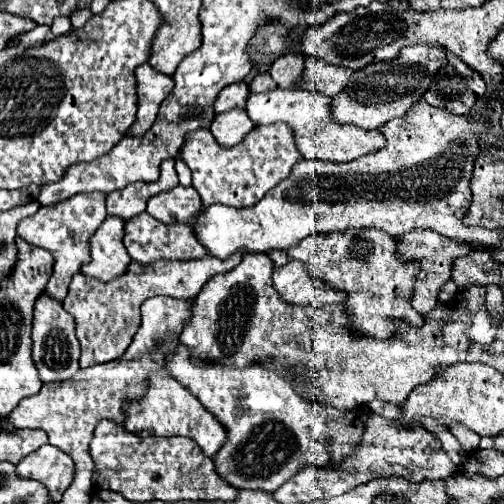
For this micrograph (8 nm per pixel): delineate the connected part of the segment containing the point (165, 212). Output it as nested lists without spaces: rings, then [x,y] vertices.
[[[178,185],[170,191],[154,195],[148,201],[146,211],[162,223],[188,223],[190,217],[194,217],[194,213],[200,213],[200,195],[194,187]]]

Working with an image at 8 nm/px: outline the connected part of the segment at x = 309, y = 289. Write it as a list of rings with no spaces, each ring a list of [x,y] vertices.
[[[288,261],[282,267],[274,267],[272,273],[272,287],[280,293],[282,301],[288,301],[288,305],[308,307],[308,305],[326,305],[326,303],[342,303],[344,293],[338,293],[336,289],[330,289],[322,285],[320,281],[314,281],[306,265],[300,261]]]

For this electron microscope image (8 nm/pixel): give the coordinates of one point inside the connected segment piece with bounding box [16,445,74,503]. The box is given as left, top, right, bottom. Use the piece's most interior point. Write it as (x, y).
(50, 466)

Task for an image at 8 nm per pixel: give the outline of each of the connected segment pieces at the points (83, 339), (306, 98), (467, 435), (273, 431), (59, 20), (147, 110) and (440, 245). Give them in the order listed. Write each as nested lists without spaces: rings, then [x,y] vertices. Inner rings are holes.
[[[234,253],[228,261],[204,255],[196,261],[156,261],[156,265],[136,265],[132,261],[124,275],[104,283],[94,277],[74,275],[68,285],[68,295],[64,299],[64,309],[76,319],[76,337],[80,341],[80,367],[92,367],[98,363],[108,363],[124,353],[132,343],[134,333],[140,327],[140,305],[156,295],[176,293],[180,299],[194,299],[202,285],[214,275],[234,269],[244,253]]]
[[[274,89],[266,93],[252,93],[248,97],[248,115],[254,125],[270,125],[276,121],[288,123],[296,133],[298,151],[306,159],[322,159],[322,161],[354,161],[362,155],[374,153],[386,145],[384,135],[378,129],[360,129],[358,125],[340,125],[330,115],[330,99],[322,93],[312,91],[294,91],[294,89]]]
[[[454,425],[450,431],[459,441],[465,452],[472,453],[479,448],[481,437],[472,430],[466,429],[462,425]]]
[[[178,345],[174,355],[168,355],[164,369],[182,381],[200,403],[224,425],[228,441],[216,453],[214,469],[220,477],[236,489],[264,489],[274,493],[284,481],[288,481],[300,469],[312,465],[324,465],[328,461],[328,419],[338,419],[340,411],[320,409],[312,401],[306,401],[292,389],[290,381],[284,381],[274,369],[262,365],[250,365],[244,369],[224,365],[200,365],[190,359],[184,345]]]
[[[56,17],[56,21],[54,21],[54,23],[52,23],[52,27],[50,27],[52,37],[60,37],[60,35],[70,33],[70,31],[72,31],[70,17]]]
[[[148,63],[136,69],[136,81],[138,81],[138,113],[136,113],[136,121],[127,132],[130,137],[140,137],[152,127],[160,103],[168,97],[168,93],[174,87],[170,75],[156,71]]]
[[[415,229],[403,236],[397,238],[398,255],[405,261],[411,259],[420,260],[419,271],[416,275],[416,283],[414,283],[414,289],[412,289],[412,307],[418,311],[418,313],[428,313],[428,309],[434,309],[438,305],[438,291],[440,287],[450,279],[450,273],[452,273],[452,263],[456,257],[464,257],[468,253],[472,253],[472,249],[468,245],[462,245],[462,243],[456,243],[454,239],[446,239],[446,237],[430,230]]]

